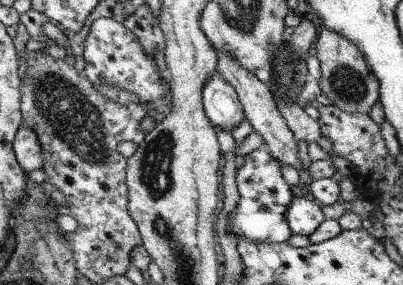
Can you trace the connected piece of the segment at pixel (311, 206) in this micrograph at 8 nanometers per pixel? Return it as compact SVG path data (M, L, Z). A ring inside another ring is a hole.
M296 193L285 213L290 231L306 237L312 235L312 232L325 220L320 207L322 206L311 196Z

